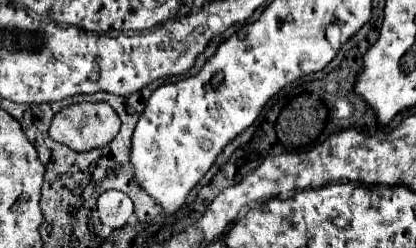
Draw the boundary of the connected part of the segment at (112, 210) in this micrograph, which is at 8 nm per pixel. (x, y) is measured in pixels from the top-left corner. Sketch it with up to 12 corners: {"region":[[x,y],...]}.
{"region":[[105,191],[97,211],[103,225],[117,229],[133,217],[121,191]]}

